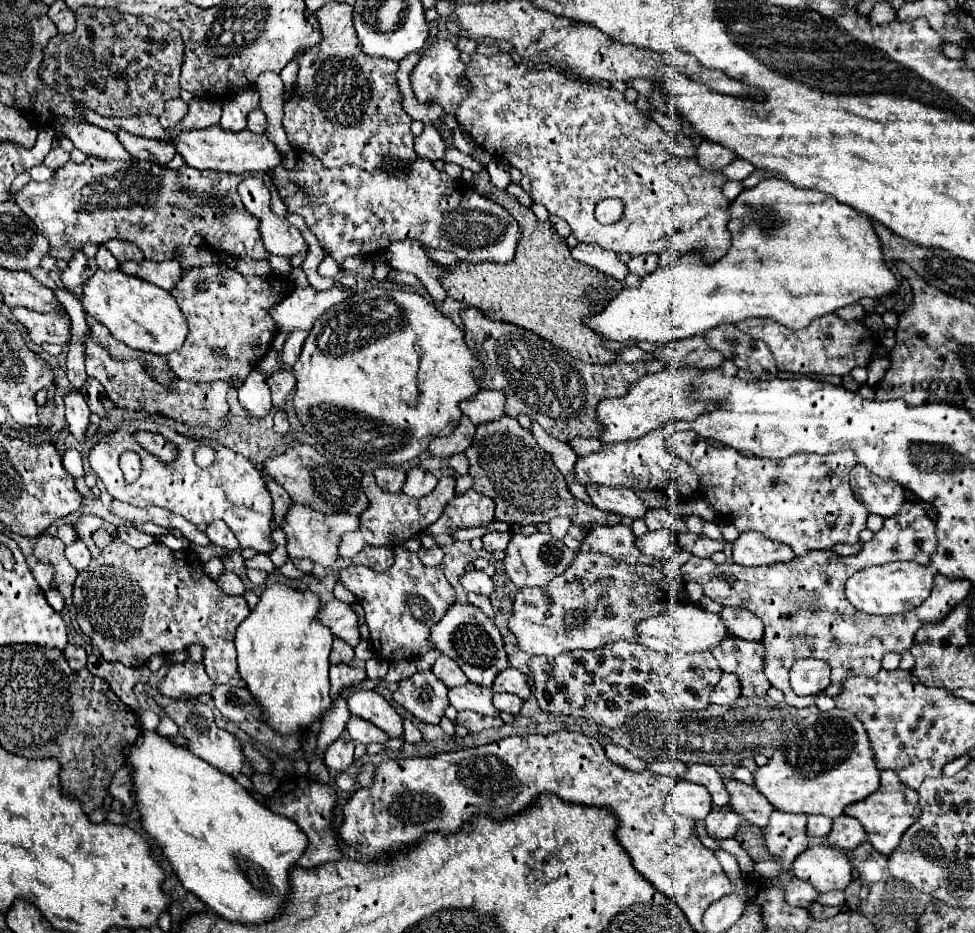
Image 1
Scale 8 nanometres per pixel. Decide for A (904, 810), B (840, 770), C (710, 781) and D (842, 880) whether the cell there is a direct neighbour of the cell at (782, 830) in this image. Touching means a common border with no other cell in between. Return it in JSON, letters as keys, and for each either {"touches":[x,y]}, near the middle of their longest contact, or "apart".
{"A":"apart","B":{"touches":[790,812]},"C":"apart","D":{"touches":[797,856]}}

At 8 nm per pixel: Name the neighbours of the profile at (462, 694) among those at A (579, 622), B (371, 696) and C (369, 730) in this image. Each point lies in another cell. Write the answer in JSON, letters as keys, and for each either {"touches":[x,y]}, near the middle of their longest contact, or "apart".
{"A":"apart","B":"apart","C":"apart"}

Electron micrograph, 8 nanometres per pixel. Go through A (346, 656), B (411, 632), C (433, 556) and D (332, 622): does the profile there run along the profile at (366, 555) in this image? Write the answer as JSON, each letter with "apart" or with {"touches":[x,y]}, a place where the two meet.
{"A":"apart","B":{"touches":[376,570]},"C":"apart","D":"apart"}

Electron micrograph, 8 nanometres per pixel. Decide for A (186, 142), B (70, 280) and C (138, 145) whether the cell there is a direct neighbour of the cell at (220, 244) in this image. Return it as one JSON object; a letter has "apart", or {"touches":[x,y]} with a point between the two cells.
{"A":{"touches":[212,170]},"B":{"touches":[74,253]},"C":{"touches":[150,161]}}

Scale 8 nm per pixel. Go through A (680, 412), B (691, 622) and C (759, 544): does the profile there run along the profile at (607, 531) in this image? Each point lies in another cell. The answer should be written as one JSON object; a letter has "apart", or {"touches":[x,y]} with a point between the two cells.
{"A":"apart","B":"apart","C":"apart"}

